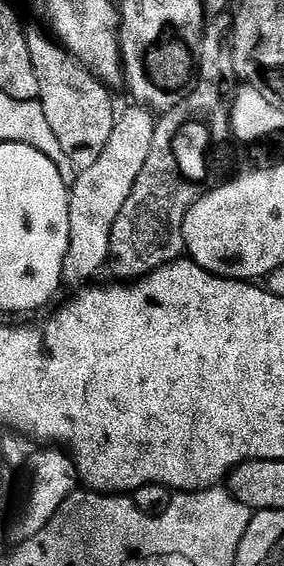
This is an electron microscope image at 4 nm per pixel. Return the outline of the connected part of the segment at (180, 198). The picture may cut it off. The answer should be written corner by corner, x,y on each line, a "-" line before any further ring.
156,120
149,159
145,159
145,167
141,167
141,175
137,175
137,183
133,183
133,191
129,191
125,207
121,207
121,215
117,215
117,223
113,223
109,269
119,276
116,278
127,283
134,283
140,277
148,277
162,265
180,260
185,253
183,224
185,215
196,201
183,189
181,167
173,167
173,163
167,163
181,161
179,155
167,155
167,149
169,133
165,131
163,135
163,125

